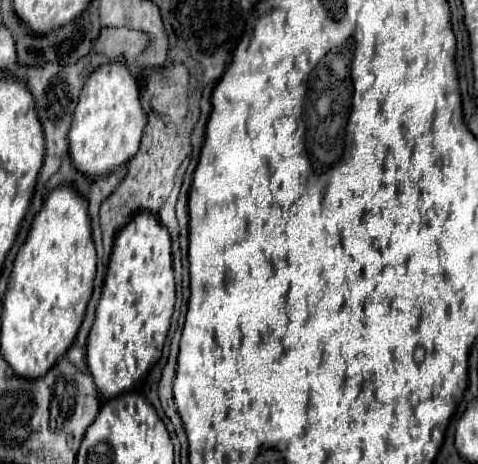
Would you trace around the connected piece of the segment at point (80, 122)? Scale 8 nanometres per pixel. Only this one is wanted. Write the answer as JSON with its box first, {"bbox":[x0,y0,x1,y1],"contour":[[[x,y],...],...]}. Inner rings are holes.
{"bbox":[69,61,147,177],"contour":[[[123,61],[101,65],[87,79],[69,129],[69,155],[75,169],[87,177],[101,177],[125,165],[139,149],[147,117],[139,101],[137,79]]]}

